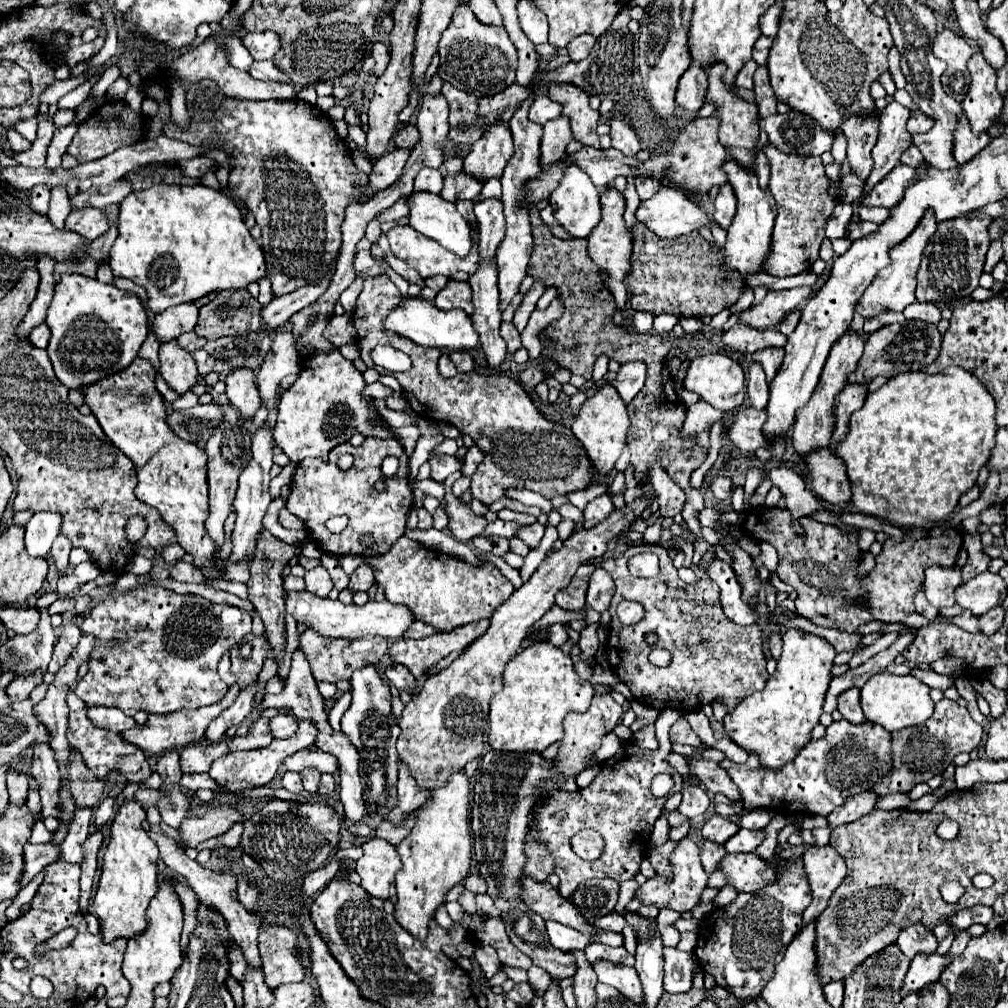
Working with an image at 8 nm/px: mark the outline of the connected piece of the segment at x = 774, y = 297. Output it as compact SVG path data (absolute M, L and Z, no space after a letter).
M810 288L770 290L760 304L754 304L740 314L740 324L750 324L756 330L766 330L784 320L784 316L810 296Z

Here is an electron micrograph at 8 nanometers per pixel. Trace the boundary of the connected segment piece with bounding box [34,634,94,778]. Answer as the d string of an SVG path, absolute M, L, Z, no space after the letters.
M82 636L78 648L74 650L72 658L56 672L54 682L48 686L46 698L34 706L34 712L38 720L50 730L52 736L52 748L56 752L56 762L60 766L62 778L68 772L68 740L66 740L66 726L68 726L68 706L66 706L66 692L70 690L78 666L82 662L90 660L90 652L94 648L94 638L92 636Z

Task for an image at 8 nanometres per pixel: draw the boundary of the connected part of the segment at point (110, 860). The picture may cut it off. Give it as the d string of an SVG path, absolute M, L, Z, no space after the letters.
M128 802L118 808L118 814L112 822L112 840L106 846L102 876L98 884L98 892L94 896L94 912L100 920L100 934L106 944L118 938L134 938L146 932L148 918L146 908L154 894L158 892L158 848L154 840L142 828L142 820L146 818L144 808L138 802Z

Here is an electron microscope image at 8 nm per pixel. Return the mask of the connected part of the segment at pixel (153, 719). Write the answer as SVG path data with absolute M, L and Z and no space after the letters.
M232 686L232 688L228 690L228 694L226 694L218 704L204 706L204 708L196 708L196 710L178 710L178 712L174 712L174 714L150 714L150 716L148 716L148 722L146 722L144 726L136 726L136 728L132 728L132 730L124 730L120 736L122 736L126 742L138 746L140 750L144 750L144 752L148 752L148 754L156 754L156 756L158 756L158 754L164 754L164 752L168 752L168 750L174 750L174 748L186 748L188 744L202 740L202 736L204 736L208 724L210 724L222 710L226 710L228 706L232 706L236 696L238 696L238 686Z

